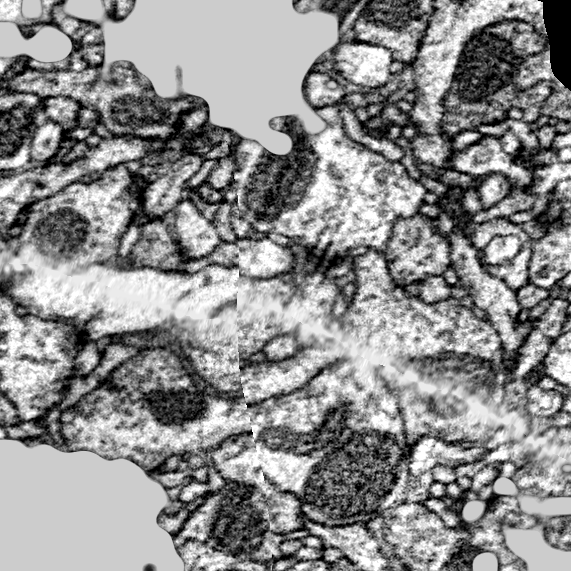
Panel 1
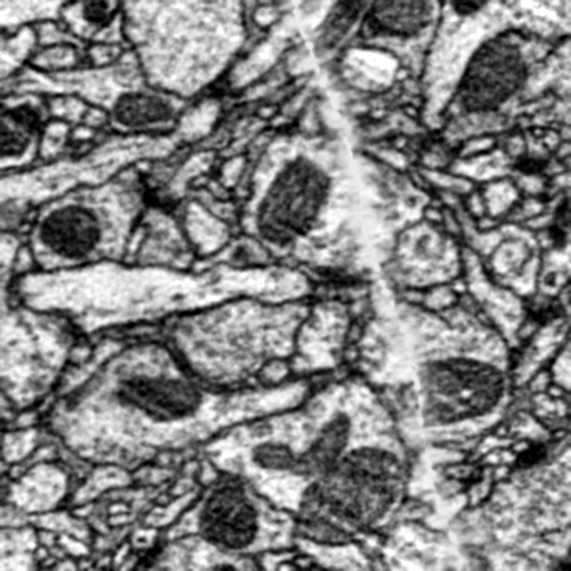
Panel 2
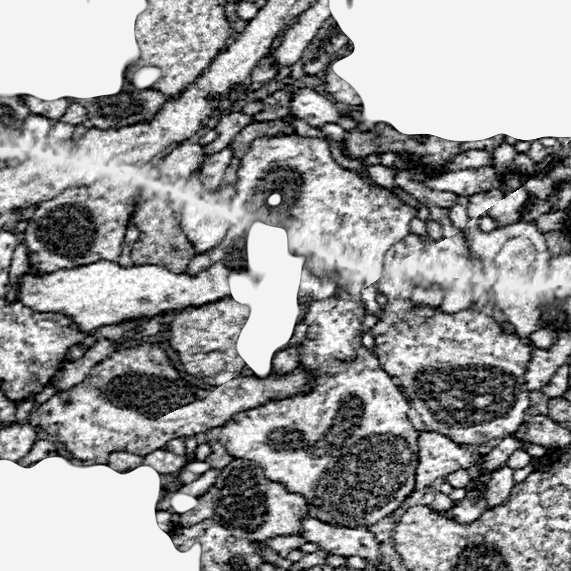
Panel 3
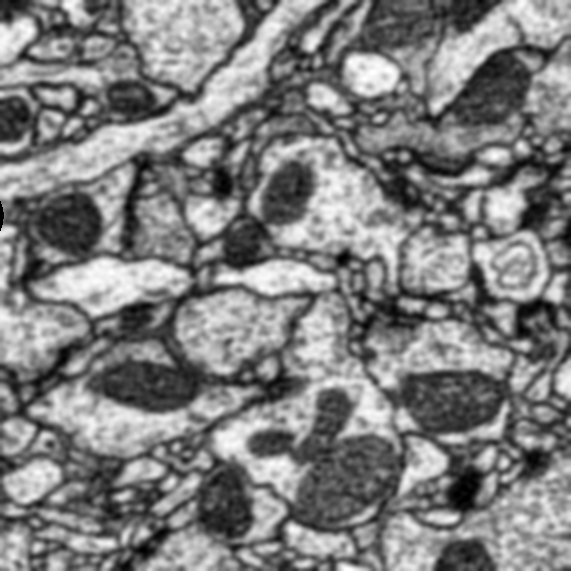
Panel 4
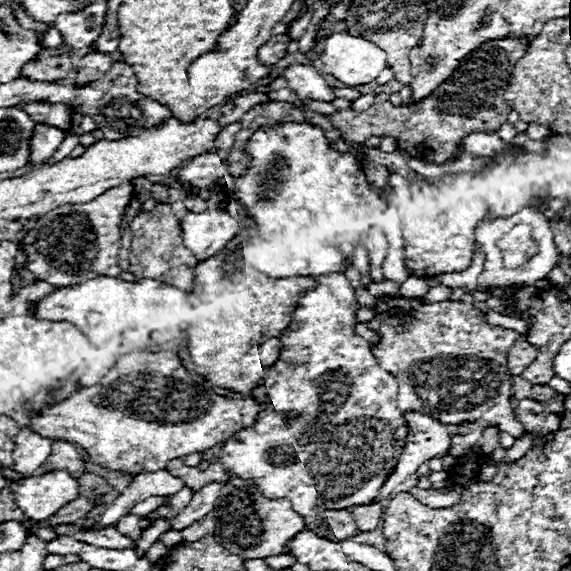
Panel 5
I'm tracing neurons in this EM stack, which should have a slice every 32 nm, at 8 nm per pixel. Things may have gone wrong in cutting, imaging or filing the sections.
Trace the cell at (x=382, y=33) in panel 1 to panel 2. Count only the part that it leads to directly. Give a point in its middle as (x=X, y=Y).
(x=404, y=24)

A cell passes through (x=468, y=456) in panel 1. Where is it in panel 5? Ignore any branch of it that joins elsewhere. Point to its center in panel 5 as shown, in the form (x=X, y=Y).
(x=429, y=438)

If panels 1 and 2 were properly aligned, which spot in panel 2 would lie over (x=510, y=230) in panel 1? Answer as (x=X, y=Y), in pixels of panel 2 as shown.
(x=517, y=237)

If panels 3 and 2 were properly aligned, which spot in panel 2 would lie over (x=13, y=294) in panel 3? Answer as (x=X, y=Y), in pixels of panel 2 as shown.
(x=18, y=295)

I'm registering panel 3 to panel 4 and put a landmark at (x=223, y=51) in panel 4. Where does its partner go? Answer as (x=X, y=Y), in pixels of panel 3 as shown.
(x=207, y=56)

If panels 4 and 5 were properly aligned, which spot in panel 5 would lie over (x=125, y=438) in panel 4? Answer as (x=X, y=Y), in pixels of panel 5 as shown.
(x=140, y=452)

